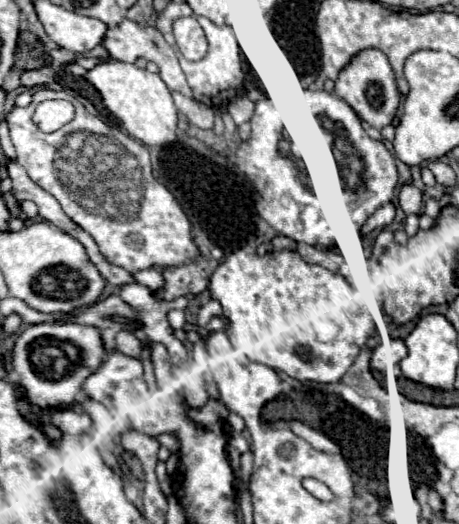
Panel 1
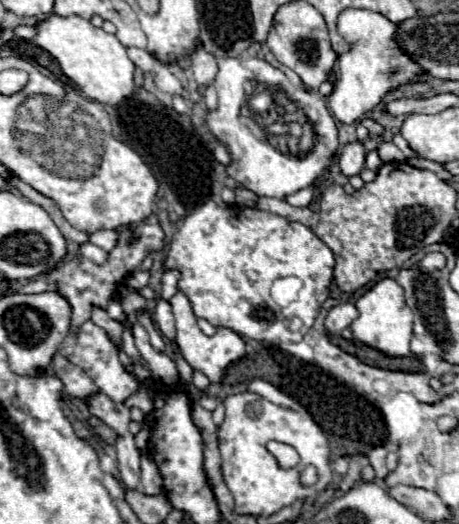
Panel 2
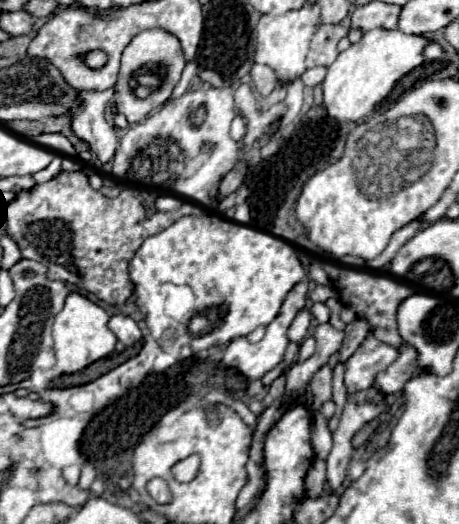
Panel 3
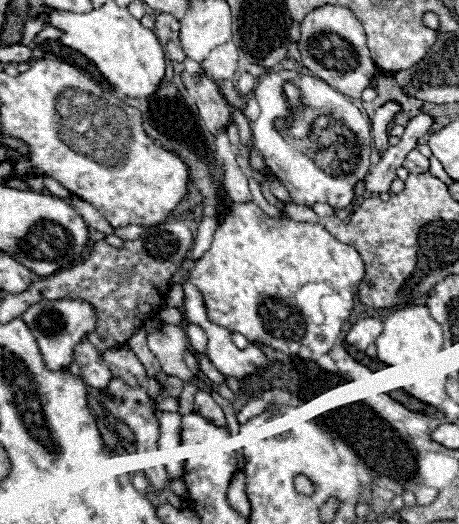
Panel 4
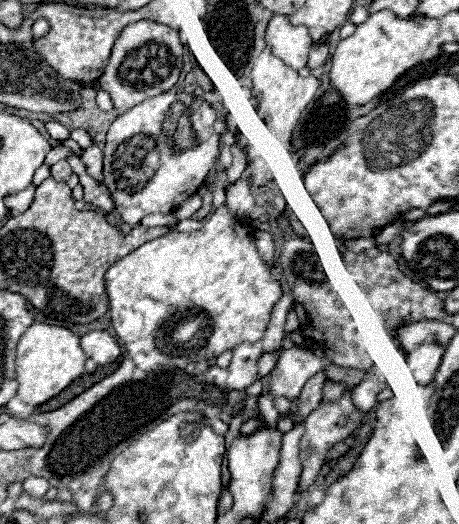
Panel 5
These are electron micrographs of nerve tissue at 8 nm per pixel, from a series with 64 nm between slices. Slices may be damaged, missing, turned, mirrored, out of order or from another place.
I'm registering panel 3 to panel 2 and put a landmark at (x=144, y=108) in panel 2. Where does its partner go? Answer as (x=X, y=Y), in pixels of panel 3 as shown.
(x=304, y=129)

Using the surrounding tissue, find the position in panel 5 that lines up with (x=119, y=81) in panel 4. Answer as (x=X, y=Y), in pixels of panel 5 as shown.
(x=368, y=92)

